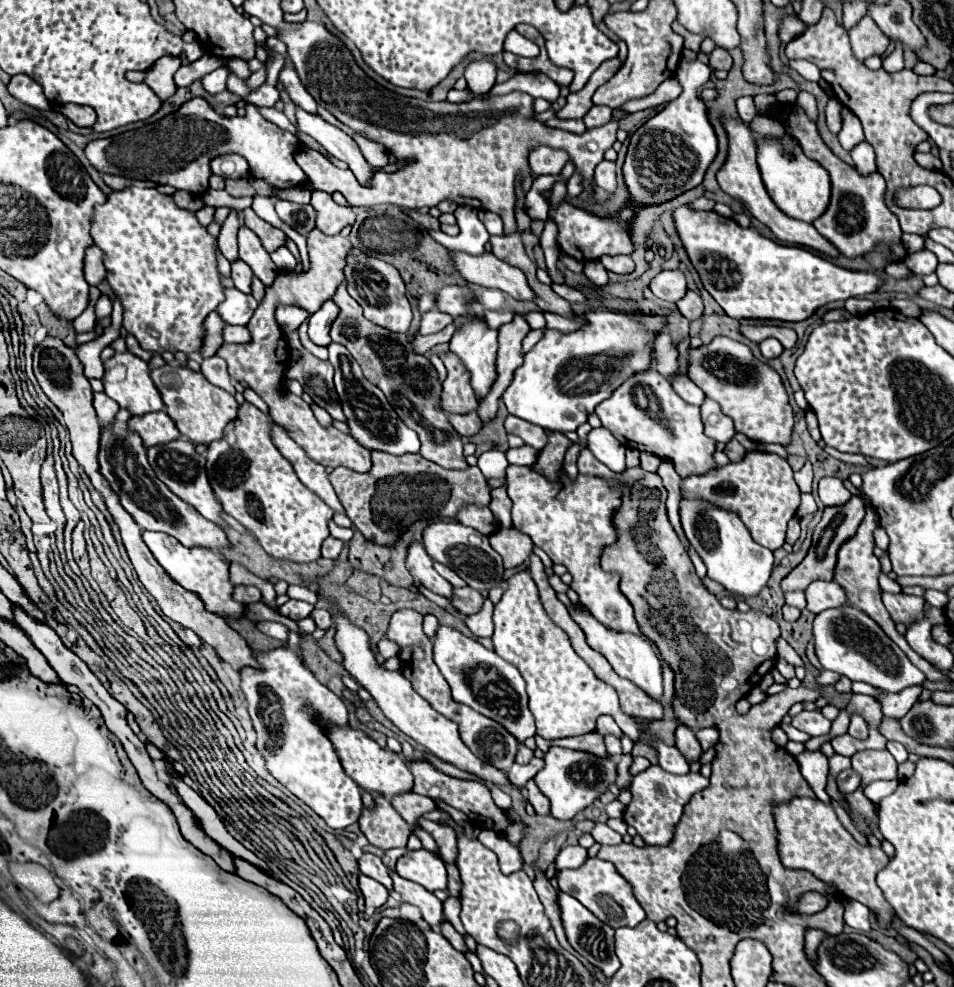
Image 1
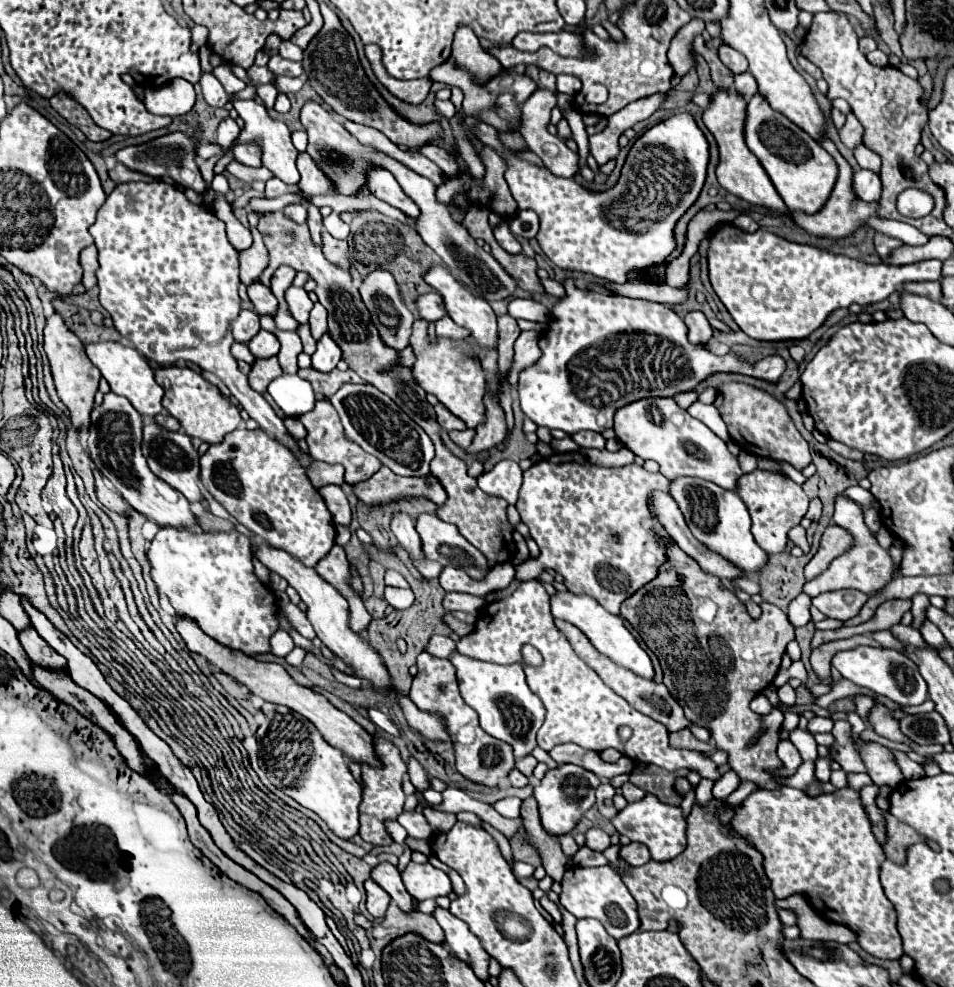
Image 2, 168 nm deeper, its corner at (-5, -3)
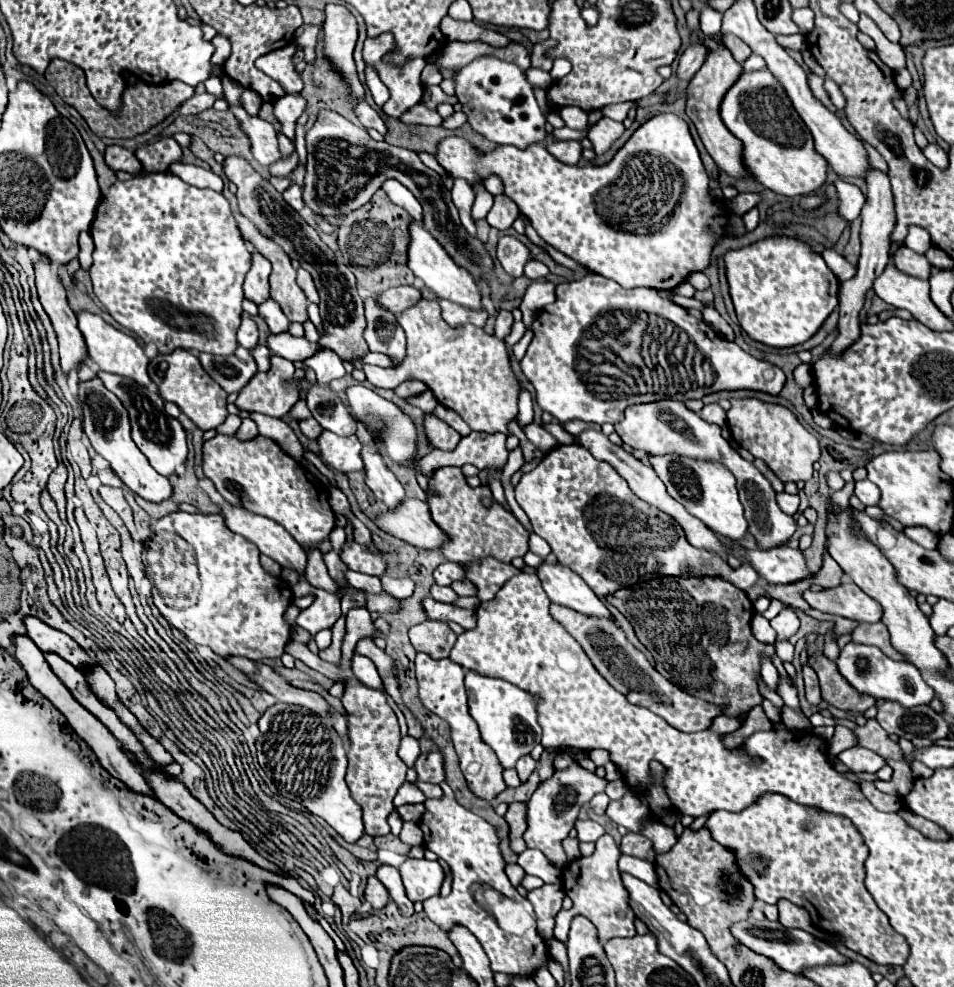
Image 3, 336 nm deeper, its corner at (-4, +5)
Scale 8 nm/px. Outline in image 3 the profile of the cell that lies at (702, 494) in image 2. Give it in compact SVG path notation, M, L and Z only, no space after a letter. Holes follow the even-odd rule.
M660 455L650 457L650 463L656 471L656 475L664 481L668 493L686 507L688 513L698 517L704 525L708 525L714 533L740 541L748 533L748 521L744 519L744 507L738 499L736 491L736 479L732 473L728 473L726 467L720 467L720 463L702 463L678 455Z

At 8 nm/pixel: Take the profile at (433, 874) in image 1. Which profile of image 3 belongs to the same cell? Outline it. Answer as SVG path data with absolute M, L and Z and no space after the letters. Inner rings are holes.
M406 859L400 865L402 883L406 887L406 895L410 901L424 901L440 893L444 881L444 869L438 861L428 859Z

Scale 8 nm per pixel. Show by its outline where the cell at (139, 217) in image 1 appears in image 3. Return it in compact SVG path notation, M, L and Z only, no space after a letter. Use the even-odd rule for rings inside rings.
M152 173L130 181L116 181L102 195L96 219L90 227L94 239L94 265L90 277L94 295L124 329L154 343L158 353L174 349L204 351L212 355L232 355L236 351L236 331L242 319L242 281L250 269L250 251L232 217L224 195L198 189L172 173Z

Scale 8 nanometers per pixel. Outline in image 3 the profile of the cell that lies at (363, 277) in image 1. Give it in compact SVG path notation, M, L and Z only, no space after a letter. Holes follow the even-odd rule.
M376 295L368 297L366 301L366 343L370 351L386 353L394 359L394 365L400 365L406 355L406 339L404 331L400 331L400 323L396 323L396 315L392 311L384 311L376 303Z

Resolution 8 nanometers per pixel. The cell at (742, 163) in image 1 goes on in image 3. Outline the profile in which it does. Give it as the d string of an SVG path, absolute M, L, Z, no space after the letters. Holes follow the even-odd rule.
M710 37L704 41L706 41L710 53L708 53L704 65L700 67L700 71L692 77L692 81L686 87L686 97L688 97L686 113L694 121L698 135L700 135L706 151L710 153L710 157L716 161L716 165L734 179L752 179L752 173L744 167L744 157L740 155L740 151L742 151L740 139L736 139L724 127L724 121L720 119L720 99L724 99L724 91L728 91L728 87L732 87L732 83L736 83L738 75L742 73L742 65L734 61L732 53L726 47L718 47Z

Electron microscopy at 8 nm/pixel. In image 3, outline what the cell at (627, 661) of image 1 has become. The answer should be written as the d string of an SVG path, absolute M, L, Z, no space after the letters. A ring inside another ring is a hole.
M542 563L538 567L538 577L552 603L570 607L588 617L612 619L612 623L616 623L614 615L606 609L602 599L598 599L598 595L584 583L580 575L576 575L574 571L568 571L568 567L560 563L556 565Z

